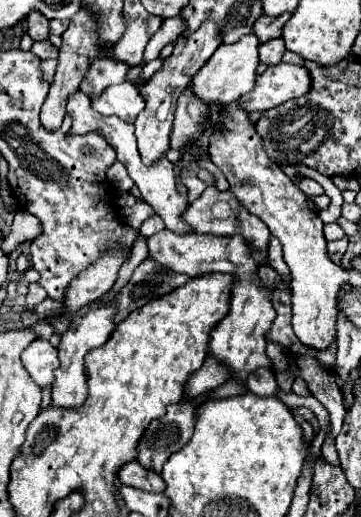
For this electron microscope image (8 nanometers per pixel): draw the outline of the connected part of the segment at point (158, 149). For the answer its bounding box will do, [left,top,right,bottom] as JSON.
[136,21,220,165]

